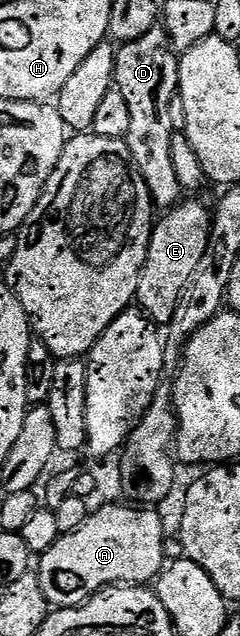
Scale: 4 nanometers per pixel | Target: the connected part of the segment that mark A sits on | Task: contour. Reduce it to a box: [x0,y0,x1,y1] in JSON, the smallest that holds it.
[36,504,166,609]

